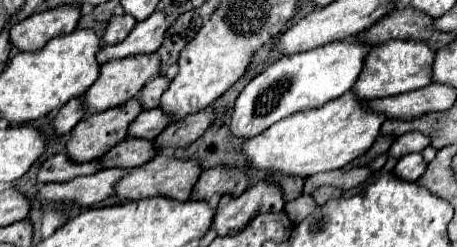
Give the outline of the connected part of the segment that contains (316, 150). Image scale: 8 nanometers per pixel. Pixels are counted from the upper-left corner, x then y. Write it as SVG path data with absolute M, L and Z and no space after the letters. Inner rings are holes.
M345 92L341 98L331 100L323 108L287 116L273 124L273 128L261 132L261 136L243 140L241 152L245 154L247 164L255 170L309 178L319 172L339 170L351 160L363 156L379 136L383 120L385 116L367 112L365 102L361 102L353 92Z

